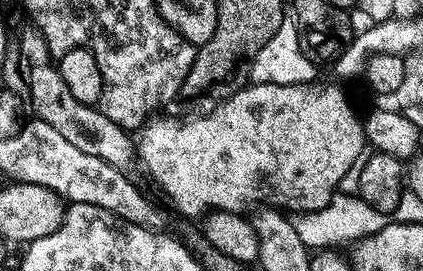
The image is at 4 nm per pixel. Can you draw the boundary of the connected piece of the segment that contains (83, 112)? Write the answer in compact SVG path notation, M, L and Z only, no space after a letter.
M29 31L22 38L22 52L26 55L27 62L31 64L26 84L30 87L30 104L34 107L33 115L37 119L48 122L52 130L60 133L66 141L72 142L72 146L84 150L84 154L92 154L92 158L100 158L113 168L130 170L134 160L136 164L136 144L131 133L125 128L116 126L116 122L109 120L97 107L76 102L64 78L60 78L57 67L52 63L50 45L44 42L39 32Z

